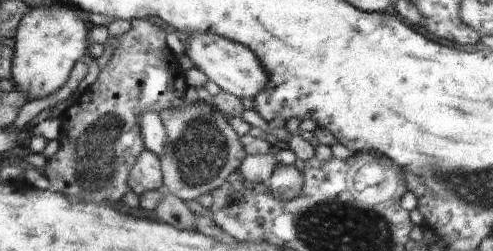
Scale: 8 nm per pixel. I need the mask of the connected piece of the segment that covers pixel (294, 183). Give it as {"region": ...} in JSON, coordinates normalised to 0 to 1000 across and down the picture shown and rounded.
{"region":[[[568,649],[546,705],[544,749],[558,789],[588,809],[611,773],[615,693],[598,669],[598,657],[580,665]]]}

